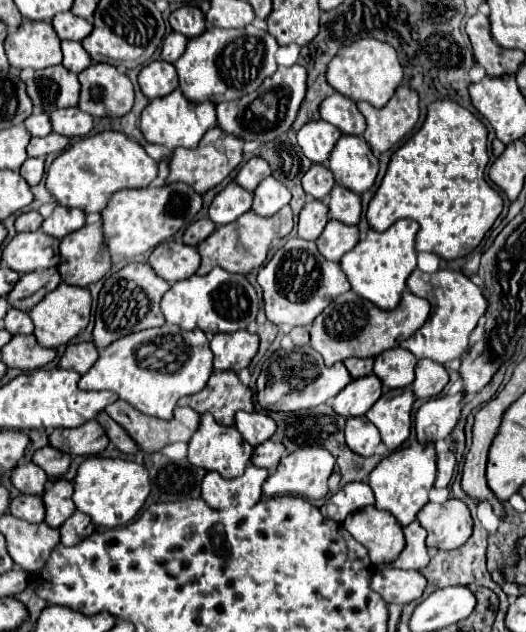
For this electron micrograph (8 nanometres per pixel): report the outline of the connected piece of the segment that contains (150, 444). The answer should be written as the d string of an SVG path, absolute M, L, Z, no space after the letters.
M122 399L114 401L114 403L108 405L104 411L106 411L120 427L124 427L124 429L128 431L128 435L130 435L130 437L140 445L140 449L146 451L146 453L160 451L162 447L166 447L168 443L174 443L174 441L184 441L184 443L186 443L186 441L194 435L194 431L198 429L198 423L200 423L200 415L198 415L196 411L192 411L190 407L176 407L174 419L170 419L170 421L160 421L160 419L156 419L156 417L144 415L144 413L140 413L138 409L134 409L132 405L128 405L126 401L122 401Z

